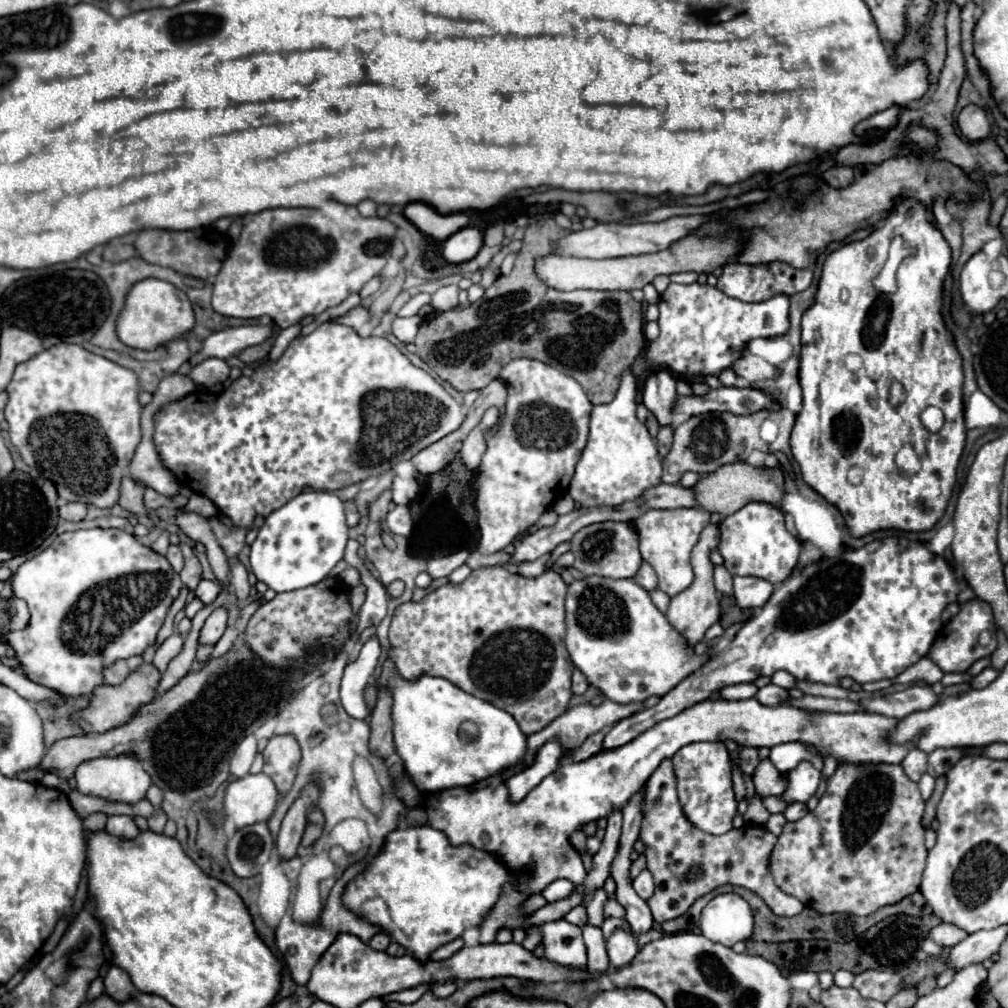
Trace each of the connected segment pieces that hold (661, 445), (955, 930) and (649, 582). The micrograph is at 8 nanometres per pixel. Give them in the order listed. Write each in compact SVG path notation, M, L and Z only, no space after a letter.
M668 425L660 427L660 431L658 431L658 437L656 437L656 441L658 441L658 453L660 453L660 457L666 457L666 455L668 455L668 451L672 449L672 435L674 435L674 429L672 429L672 427L668 427Z
M940 923L938 927L934 927L934 929L930 931L930 937L932 937L938 945L942 945L942 947L946 947L946 945L952 947L952 945L960 943L964 937L968 937L968 933L964 933L964 929L956 927L956 925Z
M642 561L642 565L640 565L634 581L636 581L640 587L644 587L646 591L652 591L652 589L656 587L656 573L654 573L654 569L652 569L646 561Z

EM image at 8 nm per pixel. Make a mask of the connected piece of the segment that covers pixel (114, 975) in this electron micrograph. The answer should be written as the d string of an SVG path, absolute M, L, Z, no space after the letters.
M112 965L108 969L108 975L104 977L104 987L106 987L104 989L106 995L112 997L118 1003L128 1001L132 997L132 993L134 993L134 985L132 985L128 973L124 969L116 967L116 965Z

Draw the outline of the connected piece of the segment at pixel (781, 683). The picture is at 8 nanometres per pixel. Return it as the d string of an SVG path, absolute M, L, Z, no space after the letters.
M780 671L780 673L774 673L774 675L772 675L772 683L778 685L778 687L784 687L784 689L794 687L794 681L796 681L796 679L794 679L788 671Z

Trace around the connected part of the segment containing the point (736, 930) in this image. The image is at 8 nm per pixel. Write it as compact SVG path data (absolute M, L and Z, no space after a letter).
M722 893L722 895L716 895L702 909L702 915L700 915L700 931L710 941L716 941L716 943L722 943L726 947L732 947L738 941L750 939L752 929L754 929L754 913L752 913L750 905L738 893Z

